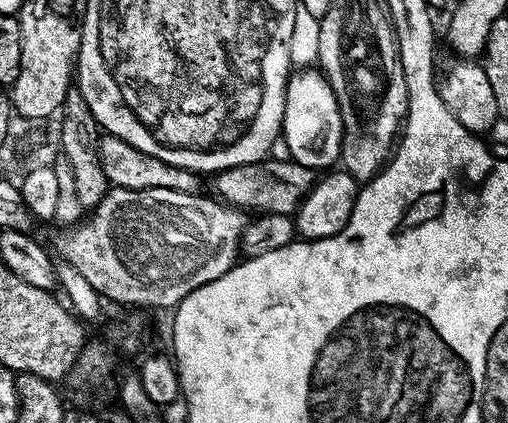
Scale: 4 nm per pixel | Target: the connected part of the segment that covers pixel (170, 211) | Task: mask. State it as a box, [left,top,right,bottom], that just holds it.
[54,187,248,309]

